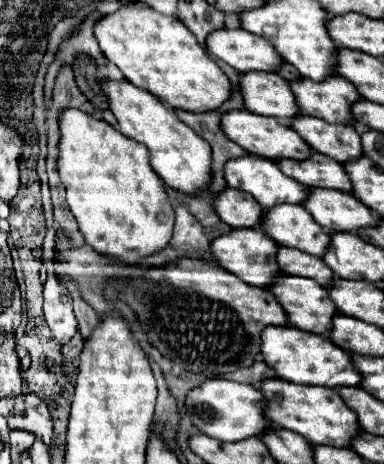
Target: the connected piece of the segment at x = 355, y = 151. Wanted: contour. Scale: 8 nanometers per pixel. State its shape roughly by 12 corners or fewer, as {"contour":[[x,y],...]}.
{"contour":[[293,118],[293,130],[315,150],[349,162],[363,156],[349,124]]}

